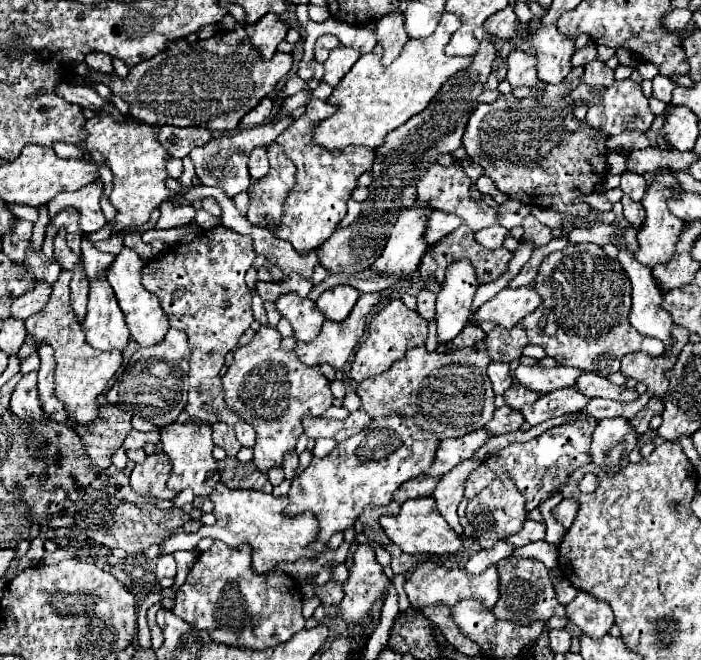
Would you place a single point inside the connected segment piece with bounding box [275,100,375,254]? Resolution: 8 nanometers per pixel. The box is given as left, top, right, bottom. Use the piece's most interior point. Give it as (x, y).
(325, 180)

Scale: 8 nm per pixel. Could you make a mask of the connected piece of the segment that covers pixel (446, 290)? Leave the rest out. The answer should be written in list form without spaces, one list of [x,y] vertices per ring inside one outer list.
[[[469,260],[453,262],[445,272],[445,282],[437,294],[437,336],[439,342],[449,344],[463,326],[471,312],[473,296],[479,288],[473,264]]]

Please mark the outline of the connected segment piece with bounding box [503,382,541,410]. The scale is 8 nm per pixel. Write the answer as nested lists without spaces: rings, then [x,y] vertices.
[[[513,382],[511,388],[509,388],[503,396],[505,396],[507,406],[511,406],[511,408],[515,408],[515,410],[521,410],[521,406],[525,406],[525,404],[533,404],[541,394],[529,390],[529,388],[523,386],[521,382]]]

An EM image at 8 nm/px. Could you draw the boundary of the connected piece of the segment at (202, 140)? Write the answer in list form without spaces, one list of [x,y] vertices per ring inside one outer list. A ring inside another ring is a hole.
[[[161,126],[159,142],[167,148],[173,158],[185,158],[195,146],[205,146],[211,140],[209,130],[205,128],[177,128],[177,126]]]

